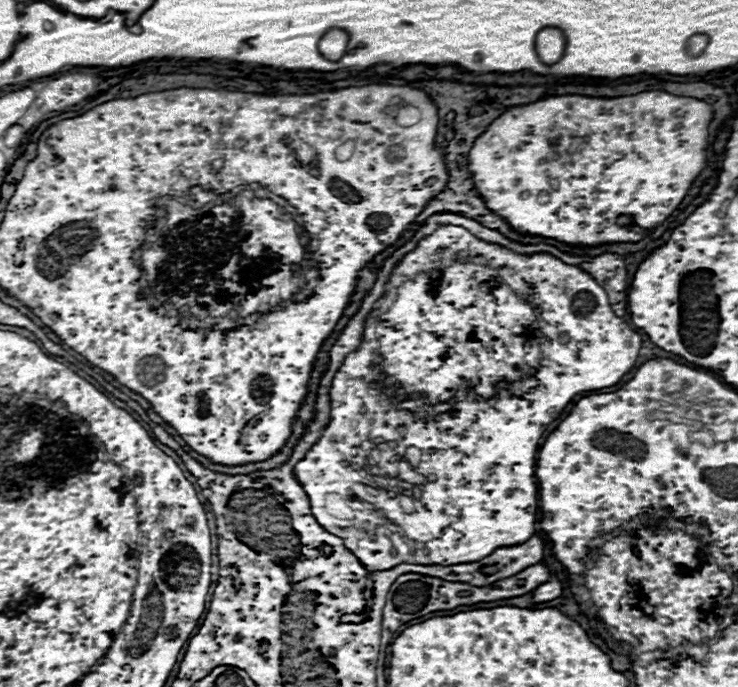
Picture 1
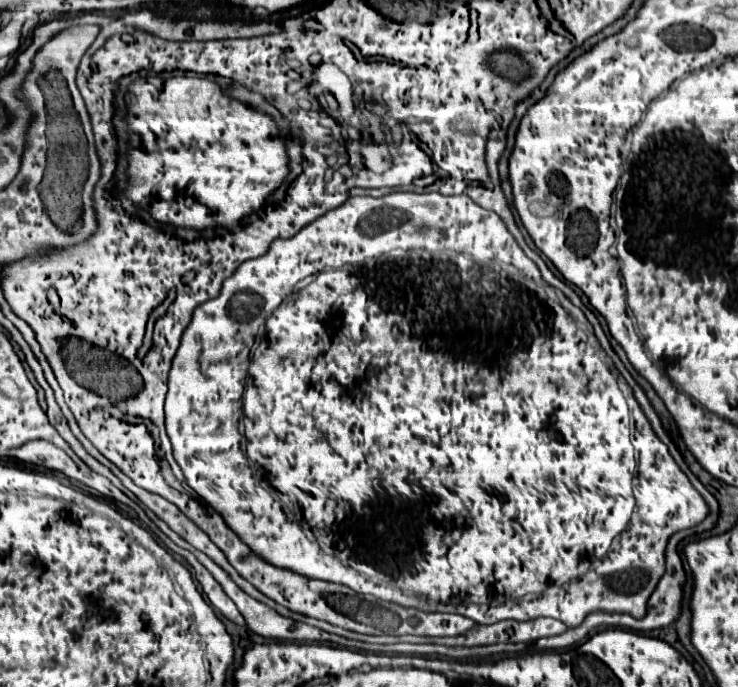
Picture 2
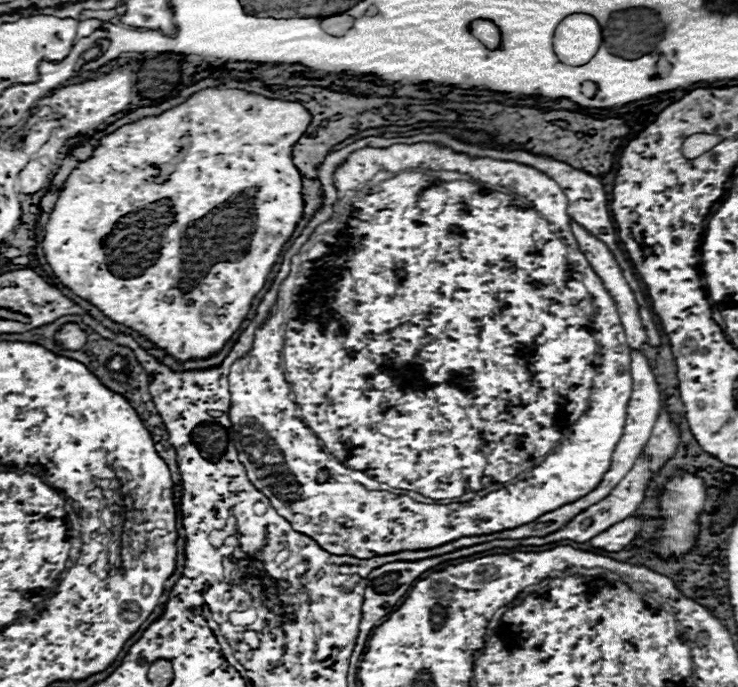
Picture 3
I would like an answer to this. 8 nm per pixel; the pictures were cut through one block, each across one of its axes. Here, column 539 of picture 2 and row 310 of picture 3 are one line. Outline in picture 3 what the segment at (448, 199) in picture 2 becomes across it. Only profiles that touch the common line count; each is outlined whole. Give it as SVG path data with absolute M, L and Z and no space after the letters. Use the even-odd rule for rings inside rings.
M392 144L392 146L388 146L388 148L370 148L370 146L368 146L368 148L362 148L362 150L354 150L354 152L350 152L350 154L348 154L348 158L346 158L346 162L344 162L344 164L340 164L340 166L338 166L338 168L336 168L336 172L334 172L334 186L336 186L336 190L338 190L338 198L342 198L342 196L344 196L344 192L346 192L346 190L352 190L352 188L358 188L358 186L360 186L360 185L361 185L361 184L363 184L363 183L365 183L365 182L368 182L368 181L369 181L369 180L370 180L370 178L372 178L372 176L374 176L374 174L378 174L378 172L382 172L382 170L388 170L388 172L400 172L400 173L398 173L398 174L396 174L396 175L395 175L395 176L394 176L394 177L392 177L392 178L390 178L390 179L388 179L388 180L386 180L386 181L384 181L384 183L385 183L385 184L384 184L384 186L382 186L382 188L380 188L380 190L378 190L378 192L374 192L374 190L366 190L366 192L356 192L356 196L354 196L354 200L342 200L342 208L338 208L338 206L336 206L336 204L334 204L334 214L332 214L332 218L330 218L330 220L326 220L326 222L322 222L322 224L320 224L320 226L318 226L318 228L316 228L316 230L314 230L314 232L312 232L312 234L310 234L310 238L308 238L308 244L318 244L318 252L322 252L322 256L318 256L318 260L298 260L298 254L294 254L294 256L292 256L292 258L291 258L291 264L290 264L290 273L289 273L289 275L288 275L288 276L287 276L287 277L286 277L286 278L285 278L285 279L284 279L284 282L282 282L282 284L280 284L280 288L278 288L278 302L276 302L276 304L274 304L274 306L272 306L272 308L270 308L270 314L268 314L268 318L266 318L266 320L265 320L265 321L264 321L264 324L262 324L262 326L260 326L260 328L258 328L258 330L256 330L256 334L254 334L254 346L252 346L252 350L250 350L250 352L248 352L248 354L246 354L246 356L244 356L244 358L238 358L238 360L236 360L236 362L234 362L234 364L232 364L232 368L230 368L230 374L228 374L228 388L230 388L230 410L228 410L228 416L230 416L230 422L232 422L232 424L238 424L238 422L246 422L246 430L244 430L244 432L242 432L242 434L240 434L240 438L238 438L238 440L236 440L236 434L234 434L234 446L236 446L236 448L238 448L238 460L240 460L240 462L242 462L242 464L244 464L244 468L246 468L246 474L248 474L248 478L250 478L250 482L252 482L252 484L254 484L254 486L256 486L256 488L258 488L258 490L260 490L260 492L262 492L262 494L266 494L266 496L268 496L268 500L270 500L270 502L272 502L272 506L274 506L274 508L276 508L276 512L278 512L278 514L280 514L280 516L282 516L282 518L286 518L286 520L288 520L288 522L290 522L290 524L292 524L292 528L294 528L294 530L296 530L296 532L302 532L302 534L306 534L306 536L310 536L310 538L312 538L312 540L316 540L316 542L318 542L318 544L320 544L320 546L322 546L322 548L324 548L324 550L328 550L328 552L332 552L332 554L346 554L346 556L358 556L358 558L362 558L362 560L364 560L364 558L372 558L372 556L380 556L380 554L390 554L390 552L398 552L398 550L422 550L422 548L434 548L434 546L442 546L442 544L446 544L446 542L450 542L450 540L458 540L458 538L460 538L460 536L480 536L480 534L492 534L492 532L500 532L500 530L506 530L506 528L516 528L516 526L522 526L522 524L528 524L528 522L530 522L530 520L536 520L536 518L538 518L538 516L542 516L542 514L546 514L546 512L552 512L552 510L554 510L554 508L558 508L558 506L562 506L562 504L568 504L568 502L574 502L574 500L578 500L578 498L582 498L582 496L586 496L586 494L588 494L588 493L589 493L589 492L592 492L592 490L594 490L594 488L596 488L596 486L598 486L598 484L600 484L600 482L602 482L602 476L604 476L604 474L606 474L606 472L608 472L608 468L610 468L610 458L612 458L612 452L614 452L614 448L616 448L616 444L618 444L618 440L620 440L620 436L622 436L622 428L624 428L624 422L626 422L626 404L628 404L628 400L630 400L630 392L632 392L632 376L630 376L630 350L632 350L632 348L630 348L630 346L628 346L628 342L626 342L626 334L624 334L624 328L622 328L622 322L620 322L620 316L618 316L618 310L616 310L616 304L614 304L614 298L612 298L612 296L610 296L610 292L608 292L608 290L606 290L606 288L604 288L604 284L602 284L602 280L600 280L600 278L598 278L598 276L596 276L596 272L594 272L594 270L592 270L592 266L590 266L590 264L588 264L588 260L586 260L586 258L584 258L584 254L582 254L582 252L580 252L580 250L578 250L578 244L576 244L576 240L574 240L574 236L572 236L572 232L570 232L570 224L568 224L568 212L566 212L566 208L568 208L568 200L566 200L566 196L564 196L564 192L562 192L562 190L560 190L560 186L558 186L558 184L556 184L556 182L554 182L554 180L552 180L552 178L548 178L548 176L546 176L546 174L544 174L544 172L540 172L540 170L536 170L536 168L532 168L532 166L526 166L526 164L520 164L520 162L512 162L512 160L494 160L494 158L470 158L470 156L466 156L466 154L458 154L458 152L454 152L454 150L452 150L452 148L446 148L446 146L430 146L430 148L422 148L422 146L420 146L420 144L412 144L412 146L408 146L408 144ZM406 168L418 168L418 170L434 170L434 171L439 171L439 170L446 170L446 171L454 171L454 172L459 172L459 173L464 173L464 174L468 174L468 175L469 175L469 176L470 176L470 177L472 177L472 178L471 178L471 179L472 179L472 180L474 180L474 181L477 181L477 182L468 182L468 180L456 180L456 182L440 182L440 184L438 184L438 186L436 186L436 180L435 180L435 178L433 178L433 177L431 177L431 176L428 176L428 175L426 175L426 174L424 174L424 173L422 173L422 172L414 172L414 171L411 171L411 170L409 170L409 171L403 171L403 172L402 172L402 170L406 170ZM478 183L484 183L484 184L486 184L486 183L488 183L488 184L502 184L502 186L488 186L488 188L514 188L514 192L512 192L512 194L502 194L502 192L488 192L488 194L486 194L486 192L484 192L484 190L482 190L482 184L478 184ZM472 184L474 184L474 186L472 186ZM514 194L516 194L516 196L514 196ZM502 196L504 196L504 198L510 198L510 202L506 202L506 204L502 204ZM512 202L514 202L514 204L512 204ZM508 206L510 206L510 216L508 216L508 210L506 210L506 208L508 208ZM548 238L550 238L550 242L548 242ZM510 244L522 244L522 246L524 246L524 248L510 248ZM498 248L510 248L510 272L508 272L508 254L506 254L506 256L504 256L504 254L502 254L502 258L498 258L498 260L486 260L486 252L488 252L488 256L490 256L490 252L492 252L492 250L494 250L494 252L498 252ZM580 266L582 266L582 268L584 268L584 270L582 270L582 268L580 268ZM582 272L584 272L584 274L582 274ZM532 276L536 276L536 280L530 280L530 278L532 278ZM288 284L290 284L290 286L288 286ZM578 332L580 332L580 334L578 334ZM282 338L284 338L284 346L282 346ZM578 340L582 340L582 344L580 344L580 342L578 342ZM278 348L282 348L282 350L280 350L280 356L282 356L282 360L280 360L280 356L278 356ZM282 374L284 374L284 376L286 376L286 380L284 380L284 376L282 376ZM286 382L288 382L288 384L286 384ZM290 388L292 388L292 392L290 392ZM412 392L414 392L414 394L416 394L416 396L406 396L406 394L412 394ZM292 398L294 398L294 400L292 400ZM296 404L298 404L298 406L296 406ZM446 406L448 406L448 408L446 408ZM584 408L586 408L586 412L584 412ZM580 414L582 414L582 416L580 416ZM298 416L302 416L302 420L300 420L300 418L298 418ZM302 422L304 422L304 424L302 424ZM308 428L310 428L310 430L308 430ZM312 432L314 432L314 434L312 434ZM316 436L318 436L318 438L316 438ZM320 440L322 440L322 442L320 442ZM322 448L326 448L326 452L330 452L330 458L334 458L334 460L338 460L338 462L342 462L342 464L344 464L344 466L346 466L346 468L352 468L352 470L360 470L360 472L366 472L366 474L370 474L370 476L374 476L374 478L376 478L376 480L378 480L378 482L384 482L384 484L388 484L388 486L392 486L392 488L400 488L400 490L412 490L412 492L418 492L418 494L422 494L422 496L430 496L430 498L436 498L436 500L440 500L440 498L460 498L460 496L464 496L464 494L468 494L468 492L478 492L478 490L484 490L484 488L488 488L488 486L492 486L492 484L496 484L496 482L498 482L498 484L506 484L506 482L510 482L510 480L514 480L514 478L516 478L516 476L518 476L518 474L520 474L520 475L519 475L519 476L518 476L518 477L517 477L517 482L516 482L516 484L509 484L509 483L507 483L507 484L506 484L506 485L504 485L504 486L503 486L503 487L502 487L502 488L500 488L500 490L498 490L498 492L490 492L490 494L486 494L486 496L476 496L476 498L472 498L472 500L470 500L470 502L454 502L454 504L448 504L448 506L434 506L434 504L424 504L424 503L420 503L420 502L414 502L414 500L412 500L412 498L408 498L408 496L394 496L394 494L390 494L390 492L372 492L372 490L366 490L366 488L364 488L364 486L362 486L362 484L359 484L359 483L358 483L358 482L352 482L352 480L350 480L350 477L349 477L349 476L348 476L348 475L329 475L329 478L328 478L328 480L326 480L326 482L324 482L324 483L319 483L319 482L318 482L318 480L316 480L316 474L318 474L318 472L322 472L322 468L324 468L324 462L326 462L326 460L324 460L324 458L326 458L326 456L324 456L324 450L322 450ZM552 450L558 450L558 452L552 452ZM546 452L550 452L550 456L546 456L546 460L542 460L542 458L544 458L544 454L546 454ZM530 456L532 456L532 458L534 458L534 462L530 462ZM526 460L528 460L528 462L530 462L530 464L532 464L532 466L534 466L534 464L536 464L536 460L542 460L542 464L538 464L538 465L537 465L537 466L534 466L534 467L532 467L532 468L530 468L530 469L528 469L528 470L526 470ZM524 470L526 470L526 471L524 471ZM310 480L312 480L312 481L311 481L311 482L310 482ZM306 482L309 482L309 483L307 483L307 484L306 484ZM298 484L302 484L302 488L298 488Z

